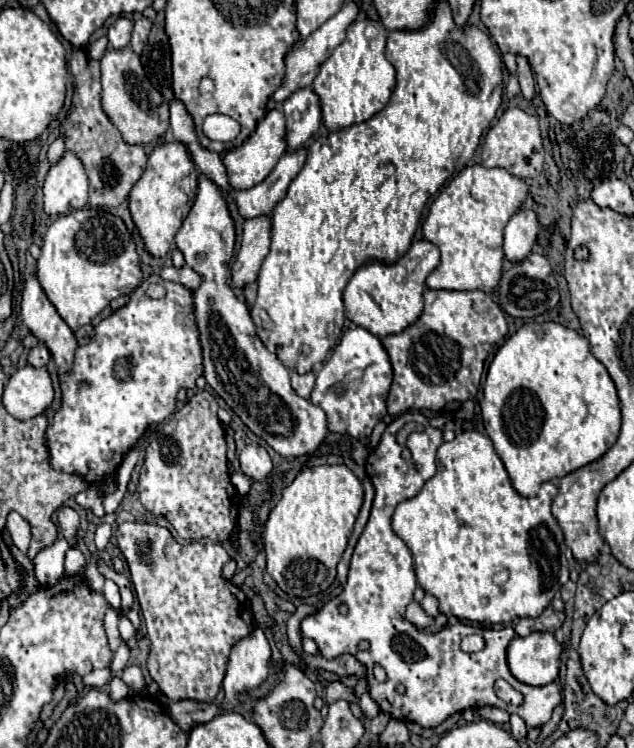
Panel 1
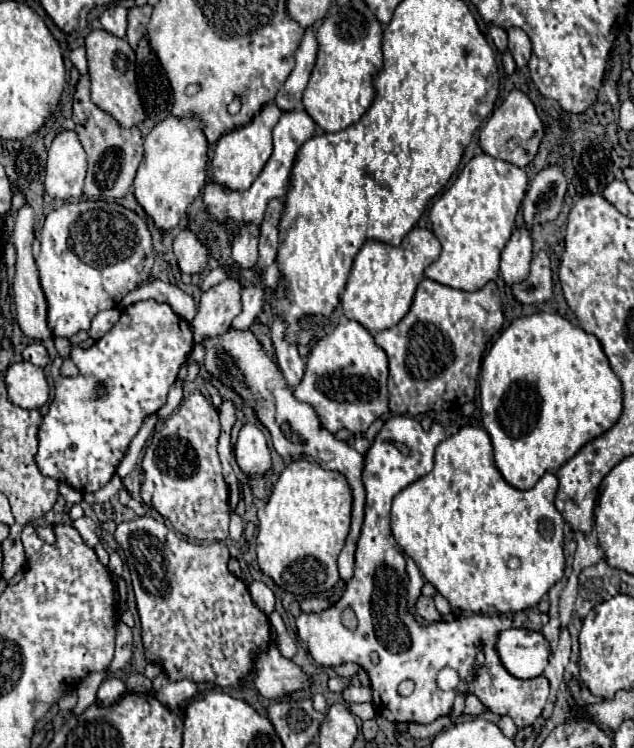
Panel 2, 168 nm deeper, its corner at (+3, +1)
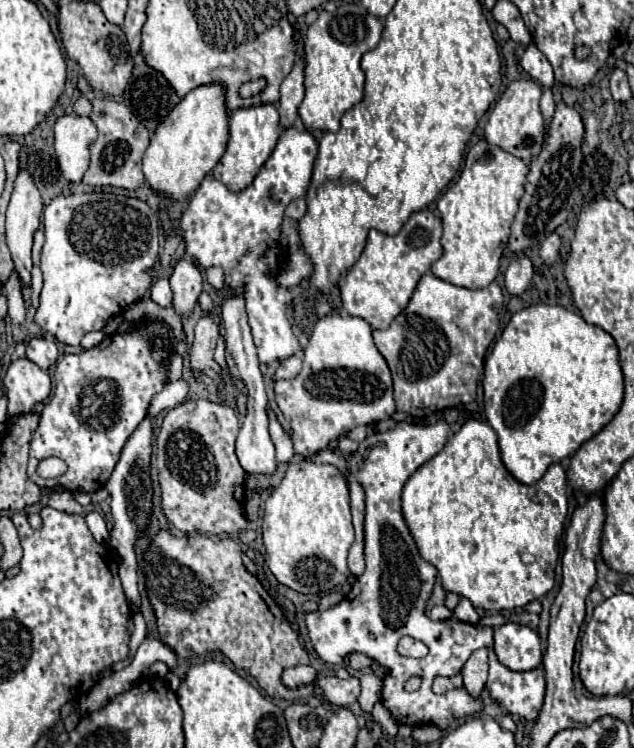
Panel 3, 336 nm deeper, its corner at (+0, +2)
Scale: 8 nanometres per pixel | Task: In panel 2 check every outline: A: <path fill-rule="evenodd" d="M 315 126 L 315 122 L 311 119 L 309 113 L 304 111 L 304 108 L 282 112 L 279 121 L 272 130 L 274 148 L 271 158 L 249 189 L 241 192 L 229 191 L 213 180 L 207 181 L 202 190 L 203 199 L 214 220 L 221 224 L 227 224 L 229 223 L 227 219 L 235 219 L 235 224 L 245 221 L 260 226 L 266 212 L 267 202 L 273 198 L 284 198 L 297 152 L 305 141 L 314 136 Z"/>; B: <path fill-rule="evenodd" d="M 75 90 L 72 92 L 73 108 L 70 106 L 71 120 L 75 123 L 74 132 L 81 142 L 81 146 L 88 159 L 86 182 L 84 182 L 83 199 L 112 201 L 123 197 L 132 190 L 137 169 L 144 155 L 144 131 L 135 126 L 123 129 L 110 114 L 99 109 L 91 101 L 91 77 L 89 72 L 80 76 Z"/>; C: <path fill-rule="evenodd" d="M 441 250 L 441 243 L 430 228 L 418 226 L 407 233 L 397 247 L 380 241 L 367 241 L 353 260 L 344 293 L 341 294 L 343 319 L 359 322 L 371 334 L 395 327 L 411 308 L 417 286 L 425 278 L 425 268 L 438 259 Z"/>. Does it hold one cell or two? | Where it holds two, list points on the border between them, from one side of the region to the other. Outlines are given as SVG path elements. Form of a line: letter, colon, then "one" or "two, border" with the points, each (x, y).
A: one
B: one
C: one

